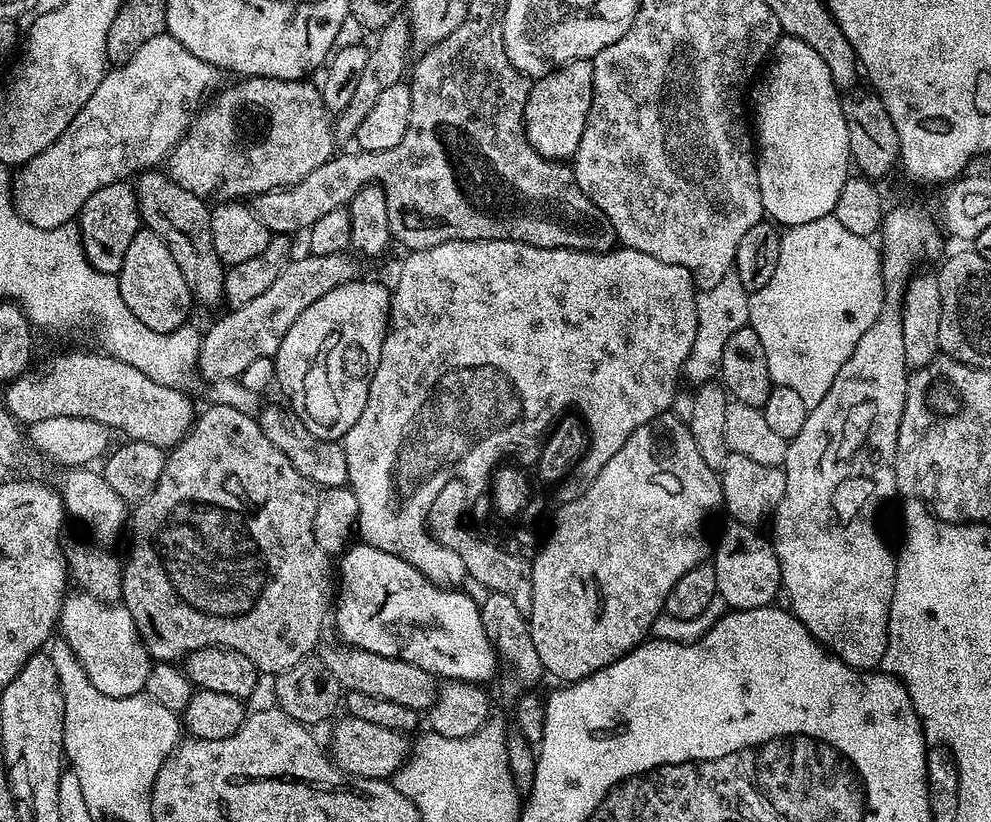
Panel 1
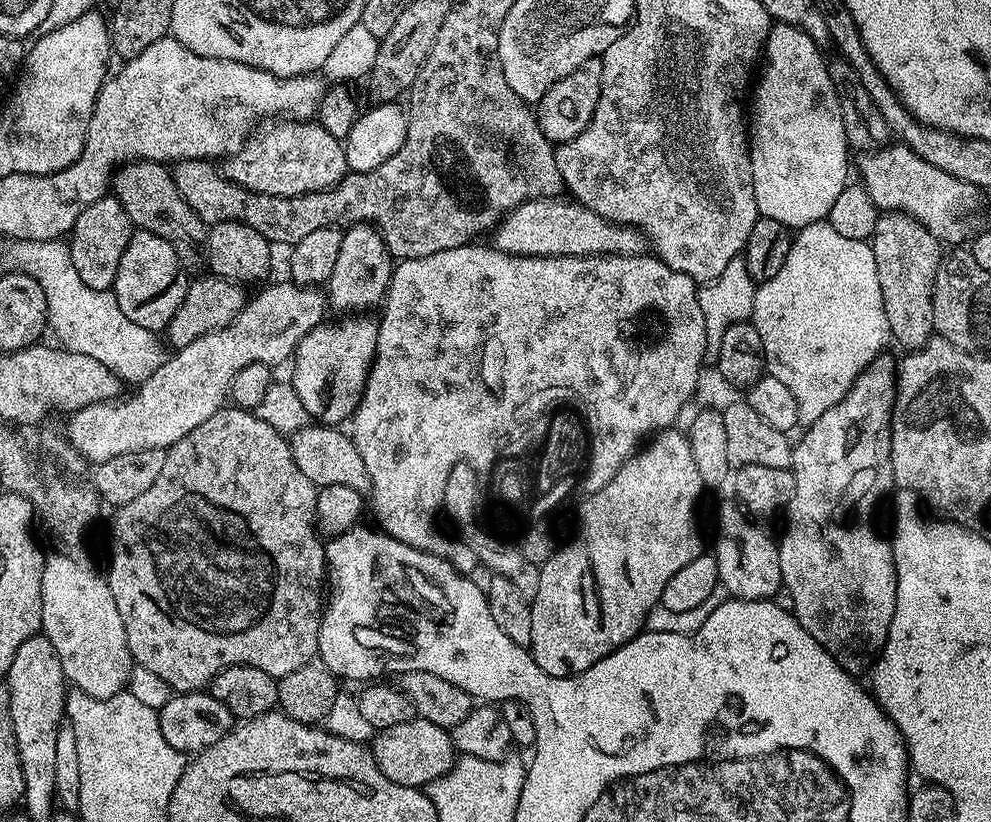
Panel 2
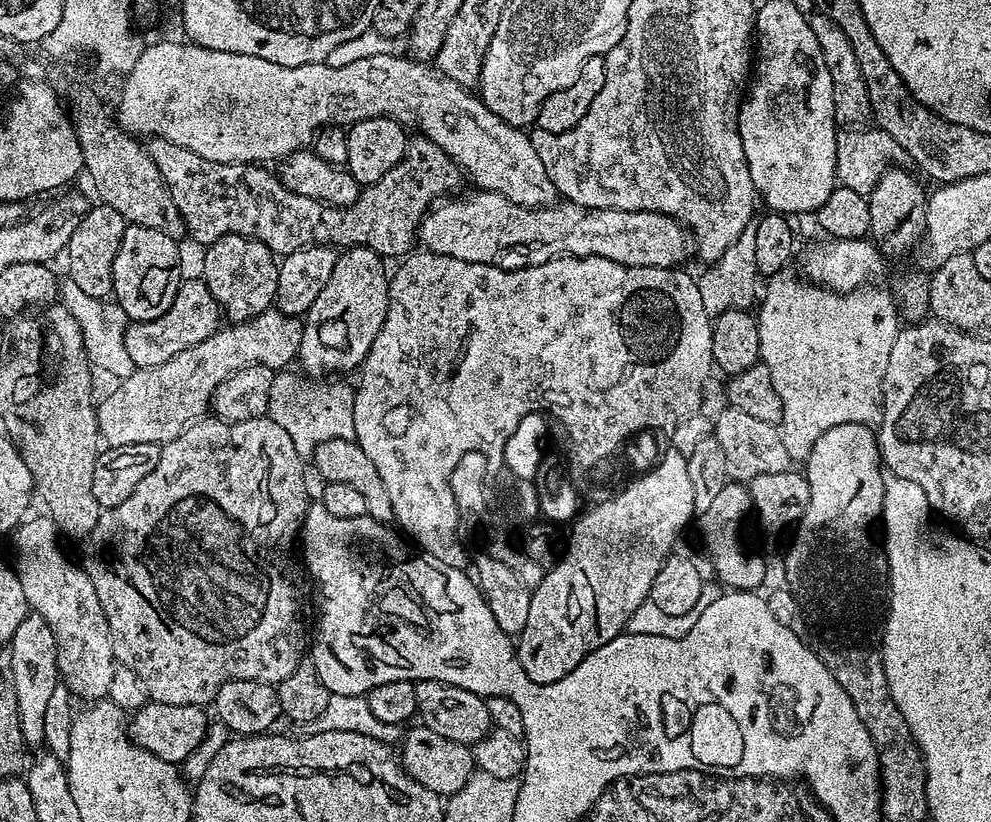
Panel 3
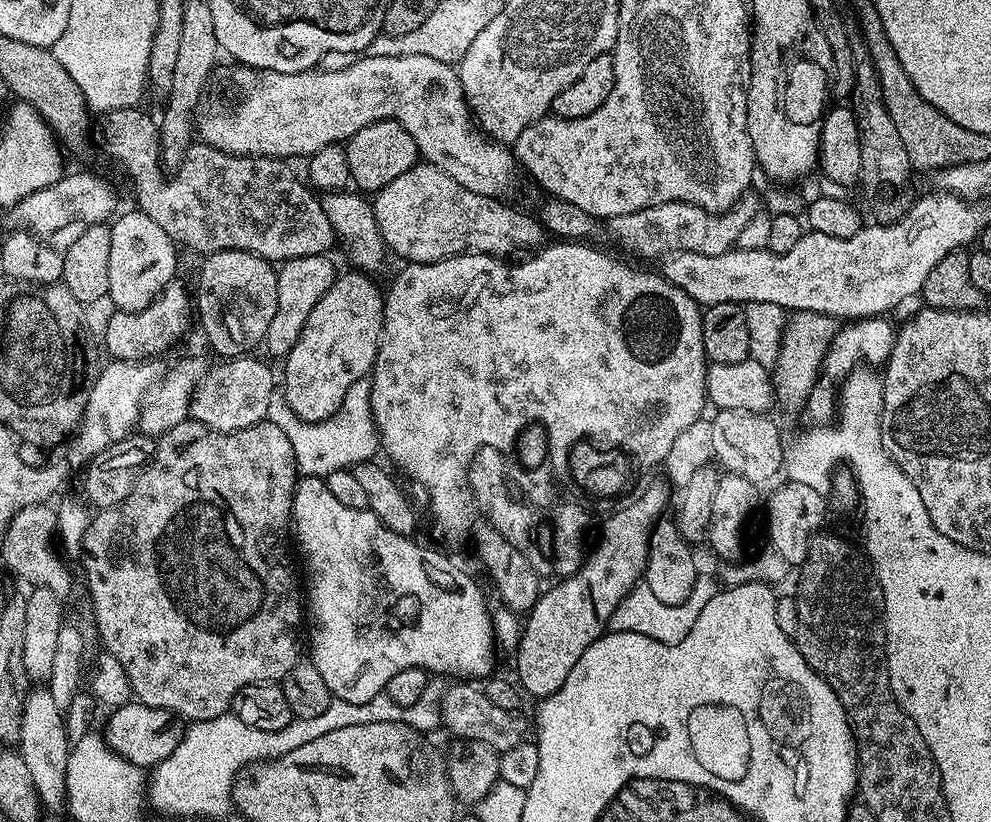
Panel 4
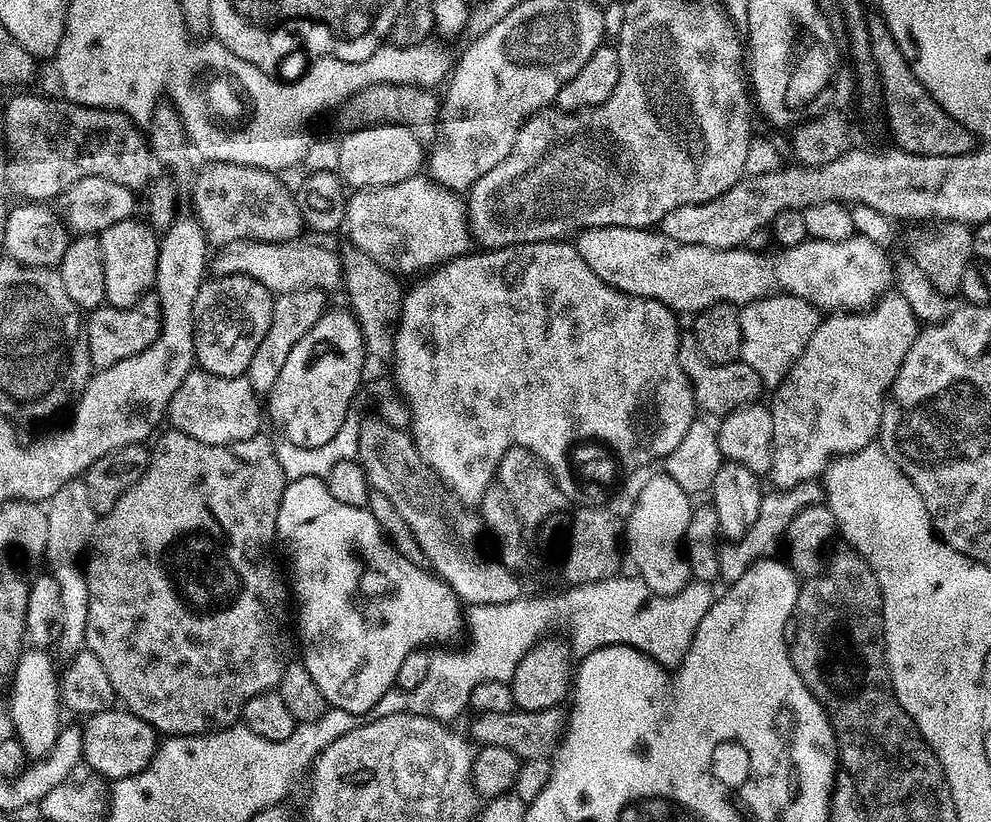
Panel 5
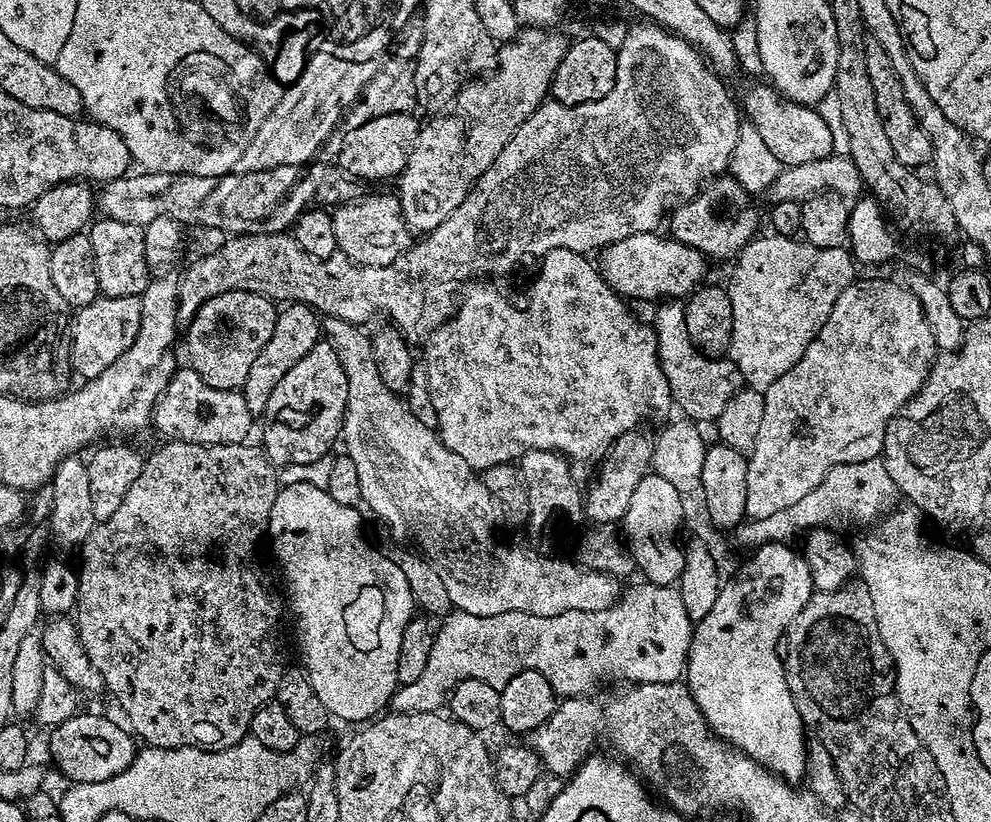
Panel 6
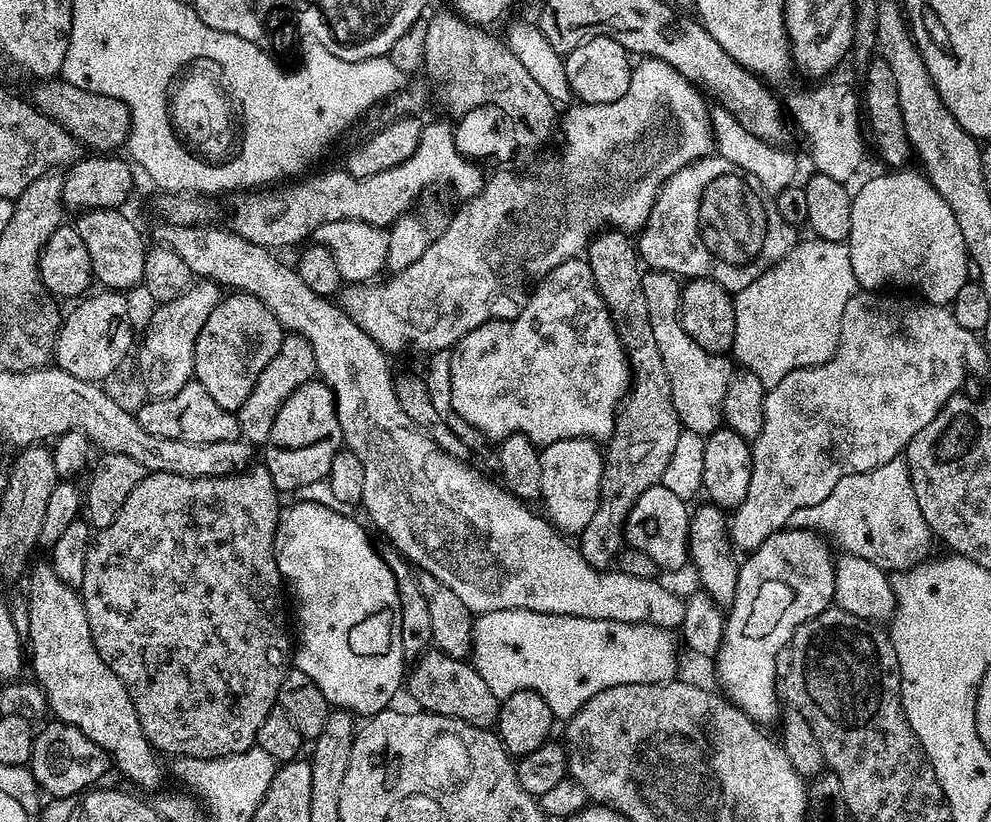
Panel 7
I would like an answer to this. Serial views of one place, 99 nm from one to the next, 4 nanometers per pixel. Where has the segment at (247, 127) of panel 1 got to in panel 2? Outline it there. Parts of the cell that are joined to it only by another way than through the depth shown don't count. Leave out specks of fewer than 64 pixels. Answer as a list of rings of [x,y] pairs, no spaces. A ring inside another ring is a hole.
[[[284,122],[280,132],[249,136],[244,147],[227,161],[229,180],[246,190],[271,196],[301,196],[307,192],[324,192],[347,176],[350,169],[341,141],[336,140],[318,122]]]

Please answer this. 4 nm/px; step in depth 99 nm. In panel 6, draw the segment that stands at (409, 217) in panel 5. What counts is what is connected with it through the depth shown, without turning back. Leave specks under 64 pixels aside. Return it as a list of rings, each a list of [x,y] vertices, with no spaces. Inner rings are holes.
[[[395,195],[367,196],[341,204],[332,212],[332,225],[336,235],[337,249],[348,256],[353,264],[386,266],[398,259],[410,247],[410,229],[404,223],[400,202]]]

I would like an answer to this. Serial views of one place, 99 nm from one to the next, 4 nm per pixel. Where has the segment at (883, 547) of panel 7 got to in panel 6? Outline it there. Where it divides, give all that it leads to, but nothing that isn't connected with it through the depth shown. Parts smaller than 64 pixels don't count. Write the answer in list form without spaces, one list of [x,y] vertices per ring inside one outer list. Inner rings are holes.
[[[883,457],[867,459],[866,462],[842,463],[832,467],[822,482],[810,490],[799,502],[786,506],[783,510],[762,519],[745,520],[734,531],[737,544],[747,550],[755,550],[762,545],[785,543],[790,538],[807,533],[812,528],[846,526],[851,521],[866,522],[883,517],[895,507],[896,485],[886,470]]]

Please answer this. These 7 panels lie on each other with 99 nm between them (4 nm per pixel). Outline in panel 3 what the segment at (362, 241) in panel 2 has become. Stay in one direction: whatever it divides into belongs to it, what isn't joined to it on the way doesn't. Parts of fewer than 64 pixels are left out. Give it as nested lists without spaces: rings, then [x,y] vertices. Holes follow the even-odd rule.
[[[345,248],[339,253],[334,270],[327,279],[326,286],[319,291],[318,298],[302,317],[302,338],[298,353],[298,364],[305,368],[312,378],[327,377],[327,372],[348,372],[359,369],[364,363],[366,354],[370,354],[370,346],[374,346],[374,338],[382,330],[382,322],[386,322],[388,309],[389,273],[384,273],[385,261],[374,250],[369,248]]]

